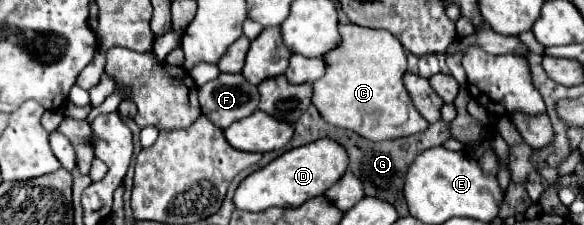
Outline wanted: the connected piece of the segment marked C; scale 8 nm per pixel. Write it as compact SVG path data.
M339 24L339 34L341 34L339 46L323 54L325 76L313 82L313 106L319 110L321 118L331 126L353 130L371 142L395 140L425 132L429 128L429 122L415 110L403 86L407 56L401 42L387 30L371 30L355 24Z

